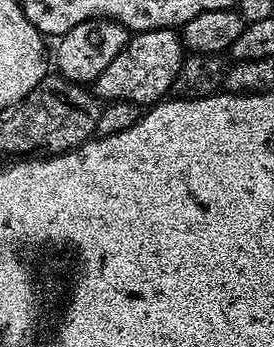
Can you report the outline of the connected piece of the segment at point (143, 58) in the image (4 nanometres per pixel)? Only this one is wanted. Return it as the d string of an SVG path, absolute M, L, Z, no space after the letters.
M157 28L133 33L127 39L124 50L95 78L92 91L99 101L123 100L139 106L153 106L171 91L184 61L184 45L173 28Z

